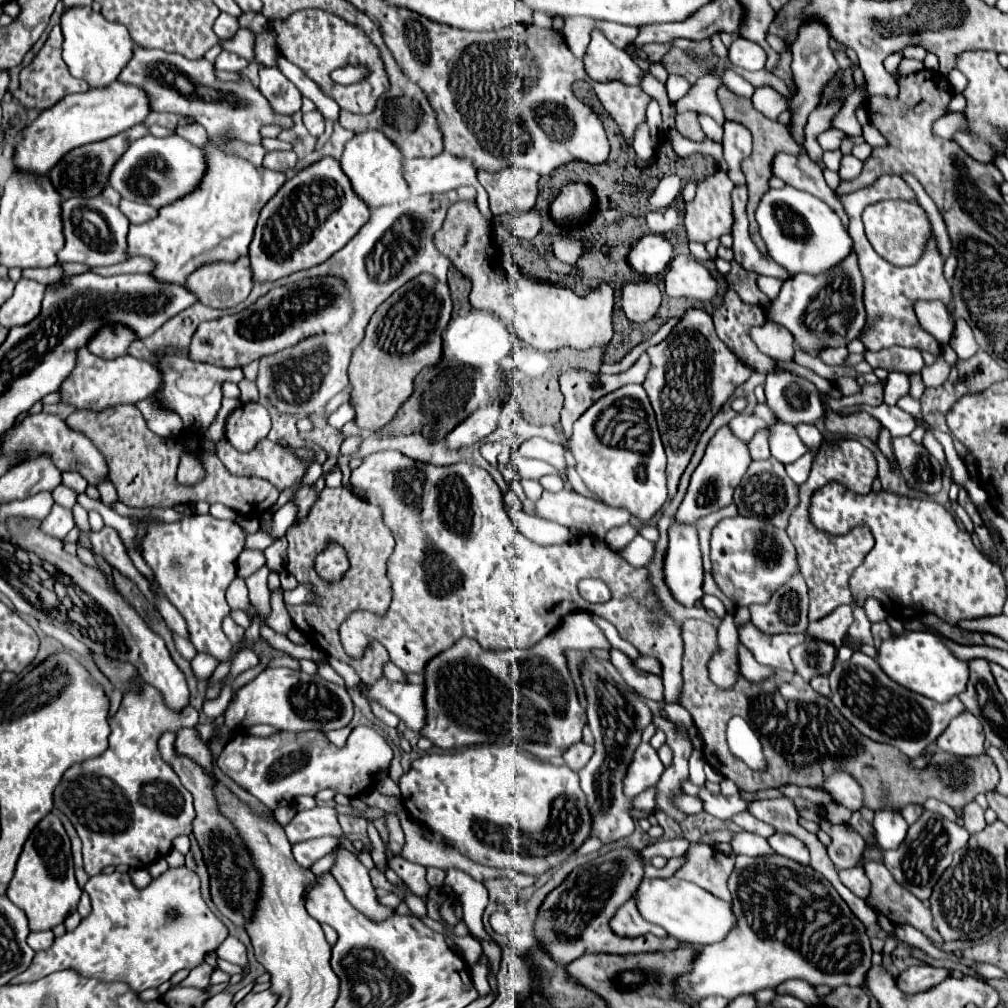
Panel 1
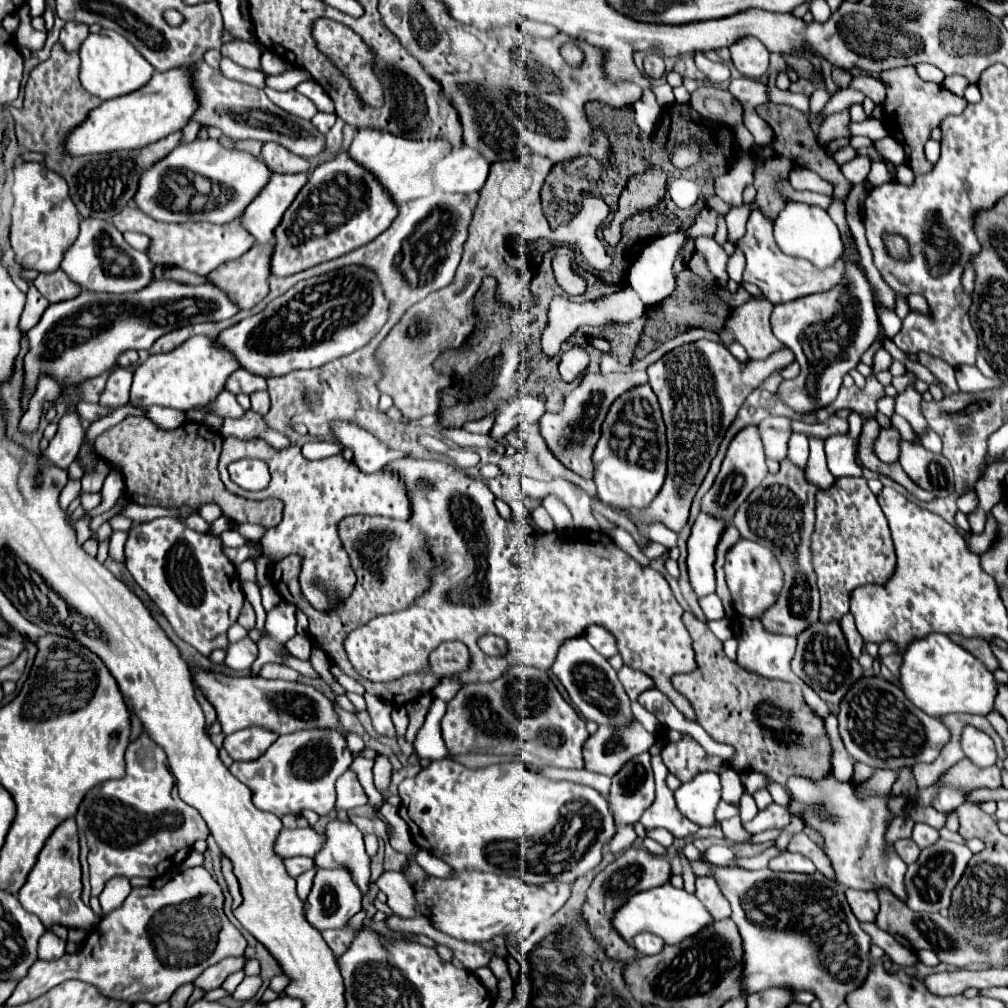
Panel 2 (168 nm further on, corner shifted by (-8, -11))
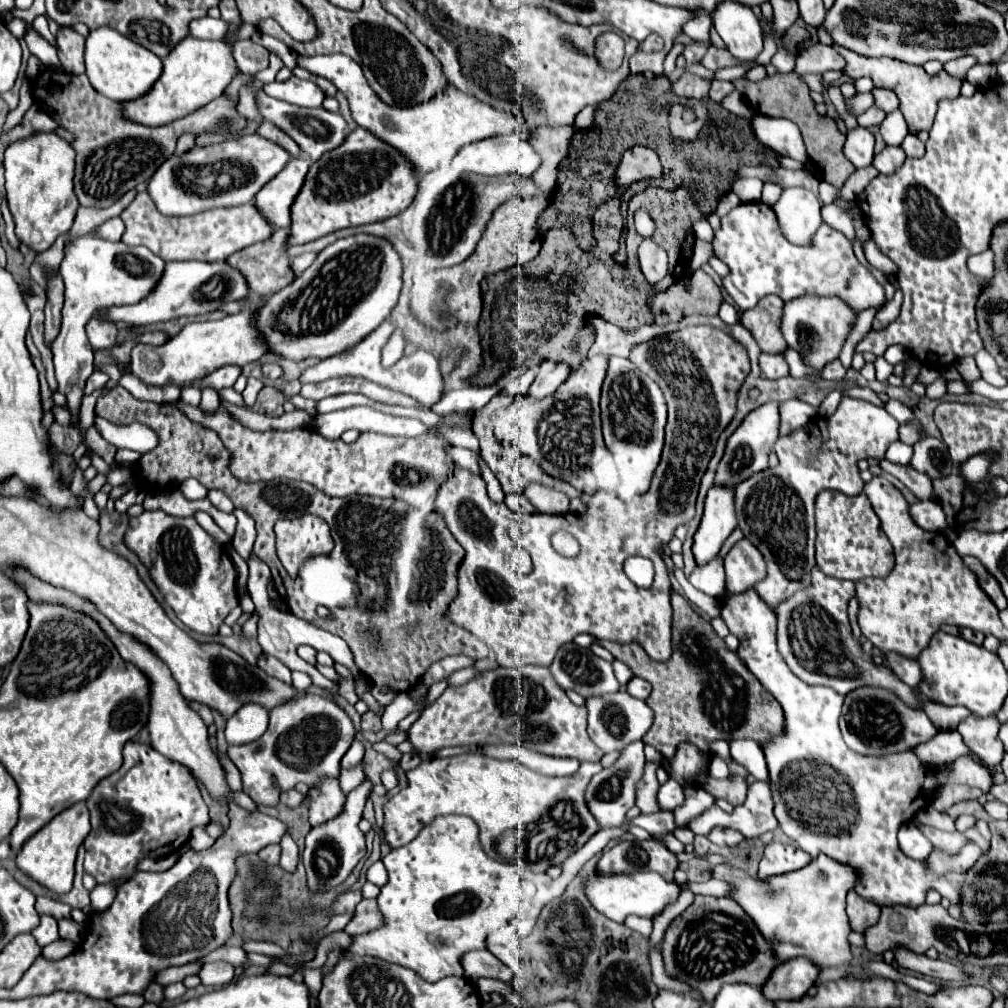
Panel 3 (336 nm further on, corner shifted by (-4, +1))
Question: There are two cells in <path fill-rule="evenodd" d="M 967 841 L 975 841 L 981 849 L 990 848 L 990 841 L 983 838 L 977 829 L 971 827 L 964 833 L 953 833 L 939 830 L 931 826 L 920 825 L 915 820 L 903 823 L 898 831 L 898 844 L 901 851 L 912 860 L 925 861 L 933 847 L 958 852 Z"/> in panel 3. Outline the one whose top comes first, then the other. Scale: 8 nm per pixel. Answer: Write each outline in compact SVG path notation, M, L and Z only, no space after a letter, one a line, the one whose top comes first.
M915 820L903 823L898 831L898 844L901 851L912 860L925 861L933 847L924 833L918 830Z
M918 824L918 830L924 833L925 838L929 840L930 845L940 847L942 849L950 850L952 853L958 852L967 841L975 841L981 849L990 848L990 841L983 838L977 829L971 827L964 833L955 831L953 833L939 830L931 826Z

